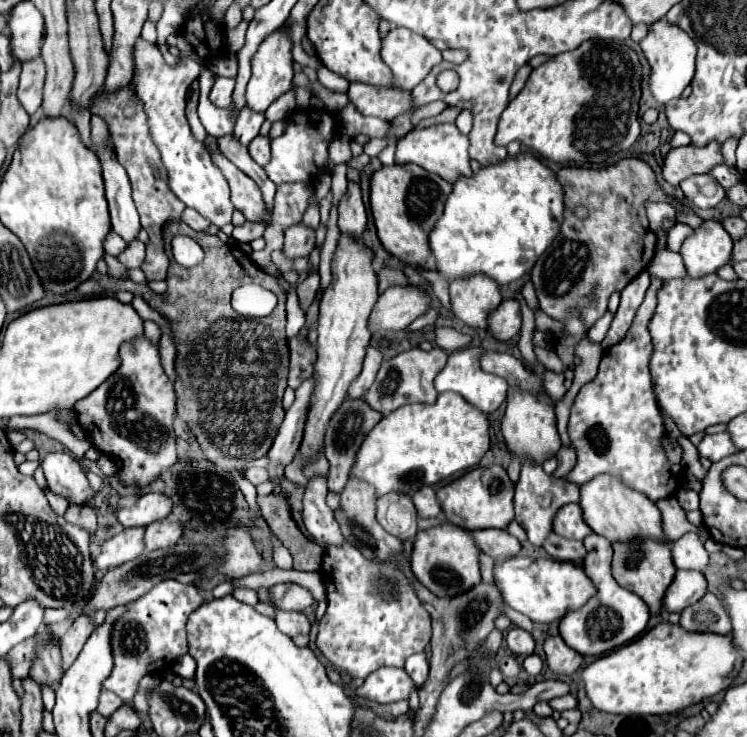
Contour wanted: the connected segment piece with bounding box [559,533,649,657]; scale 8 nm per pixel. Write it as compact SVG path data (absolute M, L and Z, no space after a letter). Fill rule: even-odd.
M591 533L583 539L587 551L587 557L583 557L583 569L597 585L597 595L589 599L581 609L569 611L559 625L559 633L563 641L575 649L577 653L599 657L603 653L609 653L629 641L633 641L637 635L641 635L649 621L649 609L643 605L641 597L635 597L635 593L623 589L613 577L611 577L611 541L605 537L599 537L597 533Z

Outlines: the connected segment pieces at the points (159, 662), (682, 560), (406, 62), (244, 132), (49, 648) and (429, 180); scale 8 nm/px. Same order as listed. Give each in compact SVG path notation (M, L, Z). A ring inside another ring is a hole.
M175 579L161 581L149 593L139 597L129 605L129 611L115 623L113 627L113 661L115 667L105 679L103 687L117 693L125 703L129 703L135 695L135 689L143 675L161 671L171 665L171 661L179 659L187 653L187 633L185 623L189 615L203 603L203 597L197 593L195 585L185 585Z
M687 533L687 535L679 537L671 545L671 553L673 553L673 563L677 569L705 571L705 567L709 563L709 553L705 551L697 533Z
M393 27L383 39L383 61L391 67L399 89L411 91L441 63L441 51L411 29Z
M243 107L239 111L237 117L237 125L235 125L235 137L243 143L249 145L257 135L259 135L259 127L265 121L265 113L251 113L251 109Z
M51 641L45 643L43 647L39 647L39 655L35 659L35 665L29 673L31 677L35 677L35 681L39 681L39 685L49 685L49 687L57 687L61 677L63 677L63 667L61 667L61 653L59 653L59 643Z
M393 165L375 171L371 177L369 203L383 247L407 265L435 271L435 257L431 253L427 235L435 227L435 221L443 215L445 199L451 189L453 185L435 173L421 169L419 165Z

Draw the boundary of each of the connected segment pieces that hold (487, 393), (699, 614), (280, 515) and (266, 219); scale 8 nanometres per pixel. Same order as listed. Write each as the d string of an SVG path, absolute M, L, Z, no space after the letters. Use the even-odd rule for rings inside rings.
M473 345L473 347L465 347L465 349L459 349L459 351L451 353L447 365L435 377L435 389L439 393L443 393L443 391L455 391L455 393L463 395L471 405L475 405L477 409L481 409L483 413L493 413L495 409L499 409L499 405L507 397L507 381L503 377L485 373L481 369L481 365L479 365L479 353L483 353L483 351L485 349L481 345Z
M705 593L695 605L683 609L681 627L687 631L709 631L727 635L731 633L731 619L715 593Z
M287 497L283 499L257 499L261 515L265 517L269 529L277 535L277 539L291 551L293 555L293 569L297 571L315 571L321 565L323 547L315 541L309 541L297 523L291 517L291 509Z
M211 151L211 157L229 181L231 201L233 201L235 209L239 209L247 221L263 221L263 225L267 227L271 223L271 213L267 211L265 201L263 201L255 181L251 177L247 177L243 171L239 171L227 157L223 157L223 153Z

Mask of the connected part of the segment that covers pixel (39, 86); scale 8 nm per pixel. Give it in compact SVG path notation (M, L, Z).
M37 57L35 61L23 63L17 97L19 97L21 105L25 107L25 111L29 115L33 115L41 107L43 85L45 85L45 65L43 65L43 59Z

